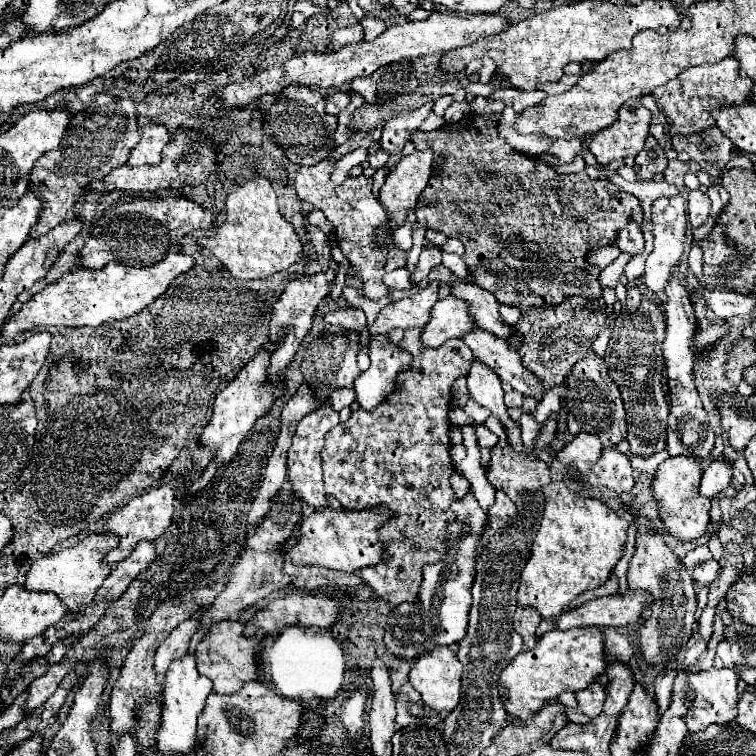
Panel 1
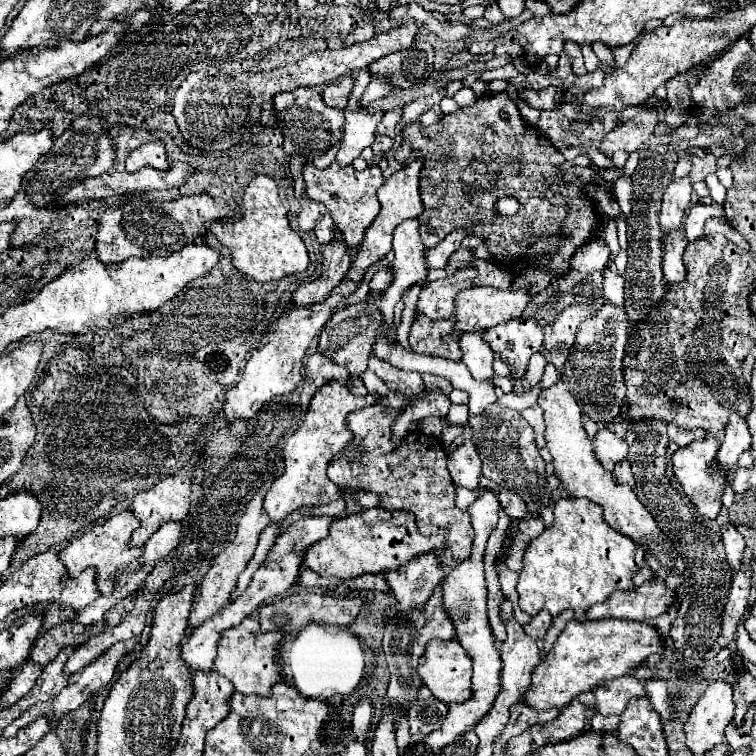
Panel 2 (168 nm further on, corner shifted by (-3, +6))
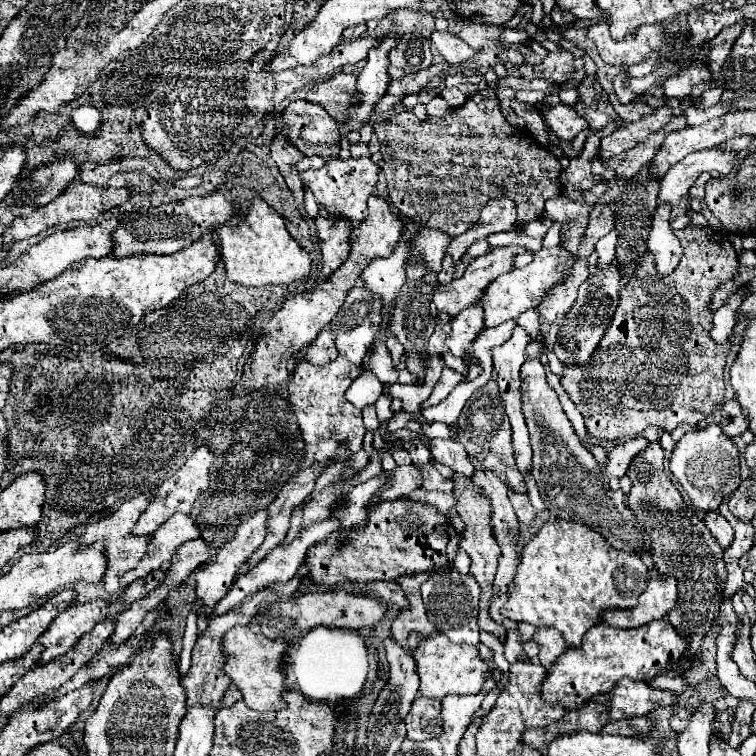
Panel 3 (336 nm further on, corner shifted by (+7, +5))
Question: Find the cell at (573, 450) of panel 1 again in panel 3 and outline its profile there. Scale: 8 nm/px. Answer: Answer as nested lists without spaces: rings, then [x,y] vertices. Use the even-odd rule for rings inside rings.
[[[638,437],[636,439],[619,442],[615,446],[611,446],[607,450],[607,464],[605,464],[605,470],[603,474],[607,478],[613,478],[613,476],[625,476],[627,468],[632,459],[647,448],[649,440],[645,437]]]

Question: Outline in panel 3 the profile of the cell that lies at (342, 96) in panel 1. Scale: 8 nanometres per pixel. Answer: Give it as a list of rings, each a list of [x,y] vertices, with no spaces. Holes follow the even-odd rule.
[[[335,74],[331,80],[323,80],[313,84],[313,100],[315,104],[323,106],[327,114],[331,114],[335,120],[343,118],[343,112],[353,104],[355,100],[355,74]]]

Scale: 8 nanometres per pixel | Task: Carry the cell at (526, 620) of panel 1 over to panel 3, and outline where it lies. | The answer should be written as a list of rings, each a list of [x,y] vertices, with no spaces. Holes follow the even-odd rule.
[[[545,626],[537,628],[533,640],[539,644],[539,660],[545,668],[549,668],[553,660],[565,650],[565,640],[553,628],[545,628]]]

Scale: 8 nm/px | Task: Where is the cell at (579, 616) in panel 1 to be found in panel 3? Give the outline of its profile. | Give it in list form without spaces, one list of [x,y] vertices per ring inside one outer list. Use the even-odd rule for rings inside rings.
[[[659,576],[649,580],[647,590],[641,594],[639,604],[633,610],[605,610],[601,622],[619,628],[645,626],[651,620],[665,618],[677,604],[677,580],[673,576]]]

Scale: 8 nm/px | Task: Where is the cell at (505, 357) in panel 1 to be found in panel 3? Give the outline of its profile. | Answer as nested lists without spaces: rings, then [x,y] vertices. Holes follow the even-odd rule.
[[[533,358],[521,370],[523,390],[523,416],[529,426],[533,446],[533,476],[537,480],[541,498],[551,514],[565,520],[575,520],[597,530],[609,544],[619,546],[633,554],[645,554],[647,530],[641,528],[641,518],[629,510],[629,500],[623,492],[613,492],[607,478],[601,474],[593,454],[581,446],[555,390],[545,382],[543,364]]]

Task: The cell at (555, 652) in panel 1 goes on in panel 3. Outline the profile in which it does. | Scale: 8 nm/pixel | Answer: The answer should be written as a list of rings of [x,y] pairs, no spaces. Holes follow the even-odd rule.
[[[653,620],[639,628],[611,628],[597,624],[587,630],[581,648],[567,648],[549,668],[549,678],[541,682],[541,698],[545,702],[561,702],[567,710],[583,706],[591,696],[609,692],[623,676],[633,680],[649,680],[663,674],[687,654],[685,640],[679,638],[675,628],[667,620]]]

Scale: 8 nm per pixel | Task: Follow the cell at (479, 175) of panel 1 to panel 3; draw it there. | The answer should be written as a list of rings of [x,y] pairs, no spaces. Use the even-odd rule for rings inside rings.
[[[491,88],[469,96],[463,106],[451,110],[443,118],[419,120],[411,112],[399,112],[375,122],[375,132],[381,144],[381,170],[387,178],[389,198],[403,216],[417,220],[417,224],[423,228],[437,226],[437,230],[445,230],[449,236],[461,235],[477,223],[481,211],[479,208],[488,199],[501,196],[507,196],[515,202],[519,216],[517,222],[523,227],[543,216],[547,198],[555,198],[562,192],[559,181],[562,167],[559,160],[549,151],[539,148],[527,130],[505,122],[499,110],[499,98]]]

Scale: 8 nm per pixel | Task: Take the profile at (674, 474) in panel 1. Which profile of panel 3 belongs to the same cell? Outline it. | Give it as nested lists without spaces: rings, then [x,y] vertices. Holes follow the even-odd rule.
[[[711,424],[701,430],[693,430],[685,434],[673,450],[671,456],[671,472],[677,482],[683,486],[693,506],[699,510],[717,510],[725,496],[729,496],[739,486],[739,458],[737,446],[733,440],[725,438],[718,424]]]

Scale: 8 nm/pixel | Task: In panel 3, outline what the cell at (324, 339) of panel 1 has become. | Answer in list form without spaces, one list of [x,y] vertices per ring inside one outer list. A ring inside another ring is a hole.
[[[357,284],[349,290],[347,300],[343,302],[343,306],[337,312],[337,316],[333,318],[333,322],[329,322],[329,328],[333,330],[333,334],[337,334],[335,342],[337,342],[339,354],[345,356],[349,362],[361,366],[363,356],[367,354],[367,348],[379,330],[379,324],[381,324],[381,300],[375,298],[373,294],[369,294],[361,284]]]

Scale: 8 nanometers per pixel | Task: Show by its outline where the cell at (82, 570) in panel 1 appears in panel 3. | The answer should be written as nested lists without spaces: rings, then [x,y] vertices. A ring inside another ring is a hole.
[[[145,490],[145,494],[137,494],[137,498],[129,498],[129,502],[125,502],[125,506],[121,506],[121,510],[117,510],[117,514],[105,516],[99,522],[93,522],[93,526],[83,528],[81,534],[77,534],[81,548],[85,548],[87,544],[93,544],[97,540],[105,540],[107,570],[103,574],[103,584],[105,584],[105,590],[111,592],[111,594],[115,594],[115,590],[119,586],[119,576],[125,570],[135,568],[137,562],[139,562],[139,558],[145,554],[145,536],[133,536],[131,530],[137,524],[137,520],[143,514],[143,510],[147,508],[147,504],[149,504],[149,492],[151,490]]]

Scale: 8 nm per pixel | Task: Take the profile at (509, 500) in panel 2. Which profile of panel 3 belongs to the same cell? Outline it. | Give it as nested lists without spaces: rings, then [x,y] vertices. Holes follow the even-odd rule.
[[[509,488],[509,500],[511,500],[513,510],[515,510],[517,518],[521,520],[521,524],[531,526],[533,520],[535,520],[535,510],[533,510],[533,506],[529,502],[529,494],[519,494],[513,488]]]

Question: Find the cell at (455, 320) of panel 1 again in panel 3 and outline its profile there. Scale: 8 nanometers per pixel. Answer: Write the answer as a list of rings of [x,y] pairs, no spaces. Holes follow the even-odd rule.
[[[559,246],[549,248],[549,250],[541,248],[539,252],[535,252],[533,262],[527,264],[525,268],[513,270],[513,272],[507,272],[503,276],[495,278],[489,284],[489,290],[485,290],[485,296],[481,296],[481,302],[477,302],[485,312],[485,326],[493,328],[493,326],[499,326],[507,320],[517,320],[519,314],[537,306],[543,300],[545,292],[565,278],[567,270],[573,266],[573,258],[575,256],[571,252],[567,252]]]

